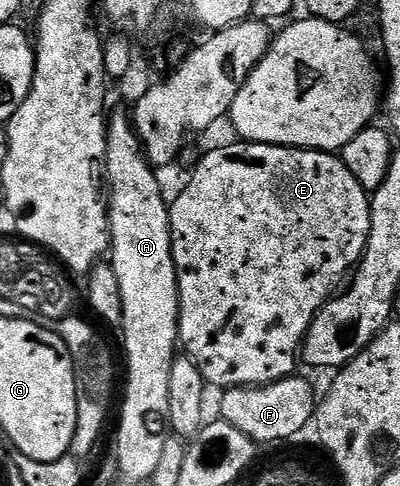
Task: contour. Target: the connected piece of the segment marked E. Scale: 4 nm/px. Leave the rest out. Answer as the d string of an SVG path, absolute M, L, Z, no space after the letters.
M235 140L232 146L211 150L195 166L183 191L170 203L171 255L179 281L179 341L186 357L193 359L208 387L267 386L296 373L295 358L300 357L303 338L309 332L321 307L335 297L363 256L371 231L371 199L369 191L357 184L357 176L345 168L342 157L326 150L301 150L294 146L270 146L264 142Z

